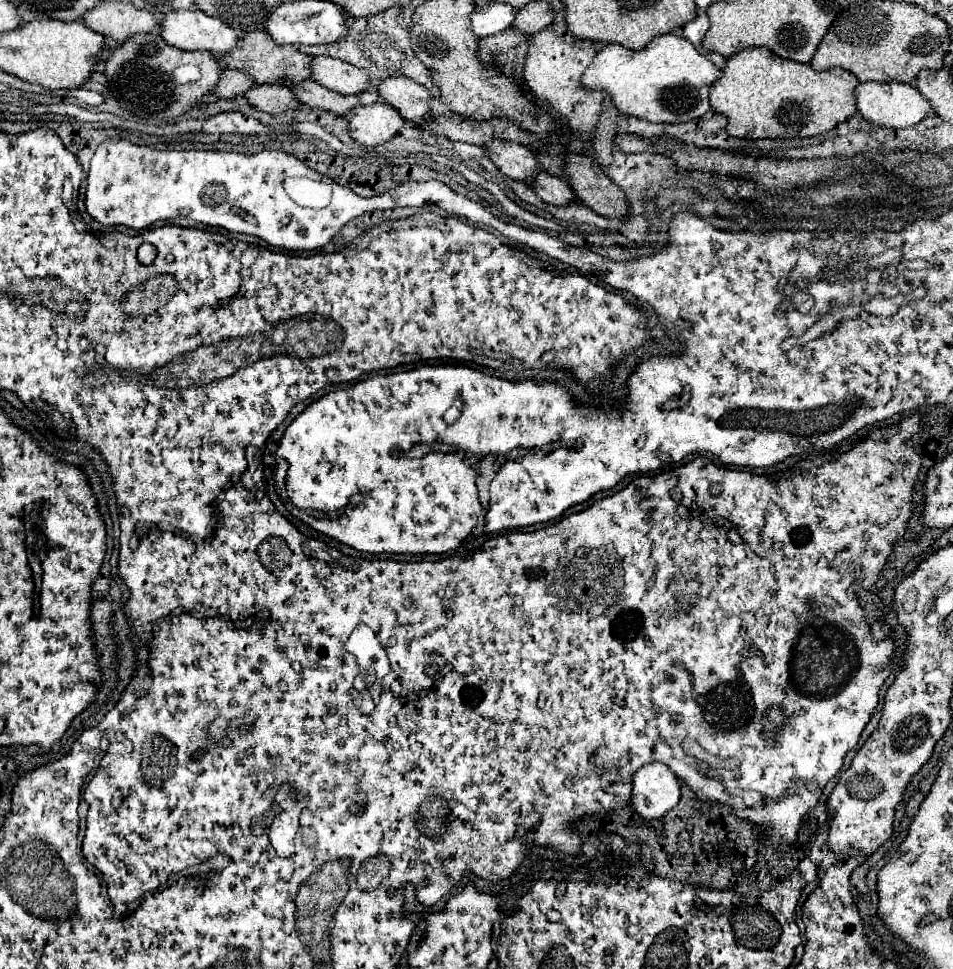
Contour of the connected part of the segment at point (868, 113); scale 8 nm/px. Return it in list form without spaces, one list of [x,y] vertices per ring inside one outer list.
[[[862,82],[860,88],[856,88],[856,106],[858,112],[872,124],[886,126],[886,128],[908,128],[918,124],[926,114],[930,112],[930,102],[912,86],[912,84],[900,84],[900,82]]]

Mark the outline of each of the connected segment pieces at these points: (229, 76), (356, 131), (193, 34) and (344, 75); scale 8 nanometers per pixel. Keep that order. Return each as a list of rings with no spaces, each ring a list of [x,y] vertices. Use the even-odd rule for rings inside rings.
[[[226,68],[222,72],[222,78],[216,86],[216,96],[218,98],[236,98],[236,96],[244,96],[252,86],[256,86],[256,82],[244,74],[242,70],[230,70]]]
[[[390,104],[360,106],[360,110],[352,110],[346,118],[352,138],[362,146],[386,144],[400,132],[402,126],[406,126],[406,120]]]
[[[202,10],[170,12],[160,20],[160,36],[180,50],[208,50],[226,54],[240,42],[240,34]]]
[[[314,56],[312,58],[312,80],[342,94],[360,94],[368,88],[370,74],[362,68],[356,68],[336,58]]]

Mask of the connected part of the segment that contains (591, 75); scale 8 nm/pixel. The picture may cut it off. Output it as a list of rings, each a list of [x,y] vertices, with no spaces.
[[[666,34],[654,38],[640,52],[632,52],[622,44],[606,44],[584,72],[584,86],[610,94],[616,108],[626,116],[678,124],[700,118],[710,110],[708,92],[720,76],[722,70],[698,54],[690,40],[678,34]]]

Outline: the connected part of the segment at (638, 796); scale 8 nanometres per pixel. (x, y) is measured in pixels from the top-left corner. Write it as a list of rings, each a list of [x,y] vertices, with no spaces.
[[[648,764],[634,774],[634,810],[642,818],[662,818],[680,800],[680,784],[664,764]]]

